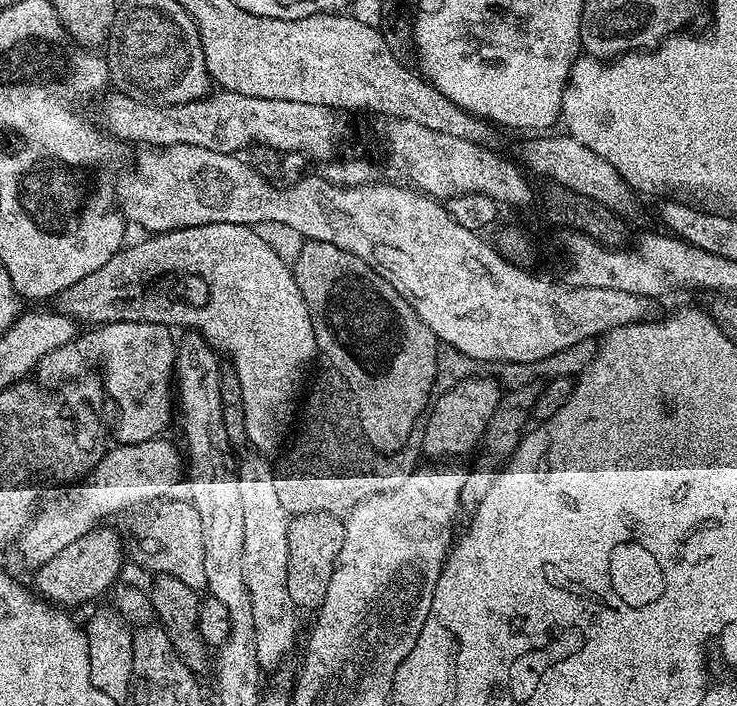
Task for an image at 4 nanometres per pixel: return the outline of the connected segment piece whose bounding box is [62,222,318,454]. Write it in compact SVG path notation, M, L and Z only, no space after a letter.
M218 222L176 228L173 232L149 235L144 238L148 240L137 244L129 243L110 262L98 266L94 274L86 274L86 278L68 288L68 305L63 305L62 311L84 326L129 320L167 324L176 330L182 328L203 335L216 352L228 355L236 363L234 371L238 382L242 382L248 444L256 447L253 449L257 453L269 454L285 443L282 434L286 410L301 399L310 372L308 363L318 356L318 349L312 319L289 261L287 264L256 232L259 231L255 227L246 224Z

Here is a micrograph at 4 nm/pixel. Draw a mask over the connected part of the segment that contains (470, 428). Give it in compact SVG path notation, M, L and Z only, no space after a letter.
M482 374L471 375L453 388L445 387L441 396L439 393L435 397L423 425L422 452L425 457L433 456L436 459L433 461L440 462L443 456L464 456L483 441L486 426L490 418L494 418L494 410L498 410L502 395L501 381L496 380Z

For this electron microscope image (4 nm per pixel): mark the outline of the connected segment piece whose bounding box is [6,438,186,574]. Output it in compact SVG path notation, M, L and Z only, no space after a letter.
M157 438L137 444L117 443L116 448L109 447L86 479L69 483L61 491L65 492L57 498L56 505L46 509L44 516L37 515L24 533L10 545L6 561L8 571L13 574L34 574L46 566L46 562L50 562L58 550L70 546L70 542L78 542L82 534L91 532L101 522L107 521L104 520L107 516L122 512L134 504L148 506L163 501L169 495L167 492L179 482L180 467L184 468L186 464L181 449L179 452L170 441L164 439Z

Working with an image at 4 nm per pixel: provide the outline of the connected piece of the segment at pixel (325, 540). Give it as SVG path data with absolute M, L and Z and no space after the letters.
M335 512L302 514L289 523L290 562L288 563L288 585L290 598L297 609L319 609L326 598L326 586L336 569L338 554L344 541L344 520Z

